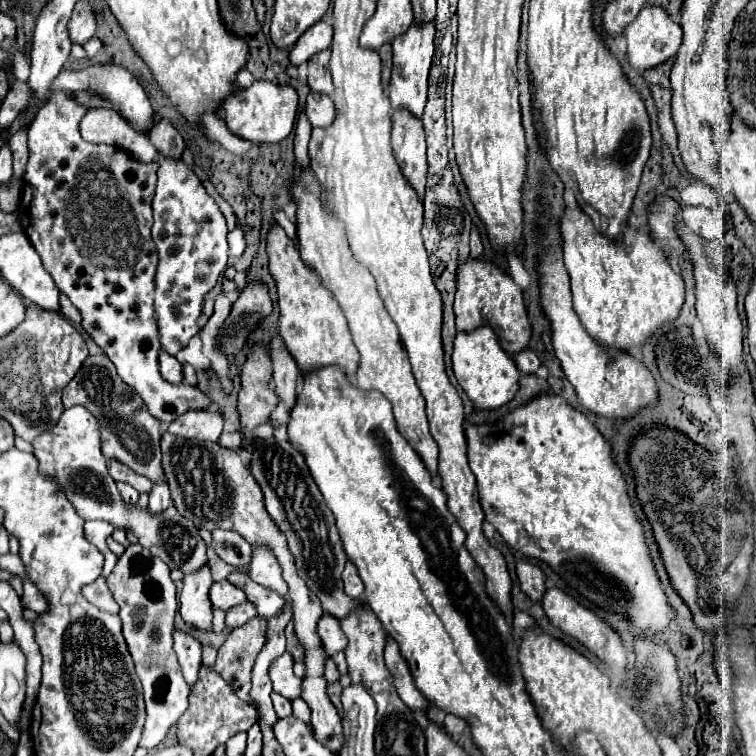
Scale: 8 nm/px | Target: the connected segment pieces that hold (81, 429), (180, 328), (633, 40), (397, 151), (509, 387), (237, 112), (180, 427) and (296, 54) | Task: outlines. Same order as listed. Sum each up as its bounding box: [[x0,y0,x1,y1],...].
[[32,407,208,573],[152,157,228,355],[622,7,682,73],[392,111,426,201],[454,327,518,411],[222,81,298,143],[168,409,224,441],[290,21,332,65]]

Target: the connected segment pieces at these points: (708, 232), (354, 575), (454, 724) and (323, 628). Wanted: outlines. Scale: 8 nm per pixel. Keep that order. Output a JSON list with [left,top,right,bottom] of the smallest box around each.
[[682,207,724,239],[342,561,364,599],[444,713,468,737],[318,613,346,657]]

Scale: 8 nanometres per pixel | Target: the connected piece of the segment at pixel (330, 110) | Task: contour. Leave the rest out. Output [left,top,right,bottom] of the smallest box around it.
[304,93,336,127]

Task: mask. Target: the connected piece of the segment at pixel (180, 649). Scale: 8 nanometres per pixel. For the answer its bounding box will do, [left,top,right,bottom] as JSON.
[172,629,202,685]

